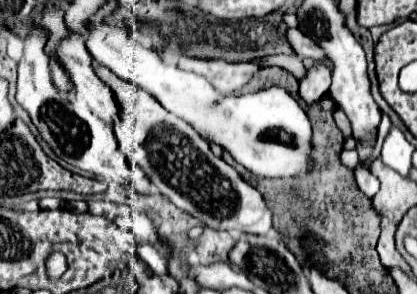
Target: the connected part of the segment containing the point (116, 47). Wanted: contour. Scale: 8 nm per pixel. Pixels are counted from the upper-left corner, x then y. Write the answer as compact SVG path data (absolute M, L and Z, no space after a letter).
M96 20L88 26L86 48L98 64L154 94L168 112L184 118L198 134L208 136L212 144L226 148L232 158L252 174L266 178L296 178L304 176L312 168L310 120L284 88L272 86L256 94L242 96L222 94L202 76L164 64L156 52L138 46L126 30Z

